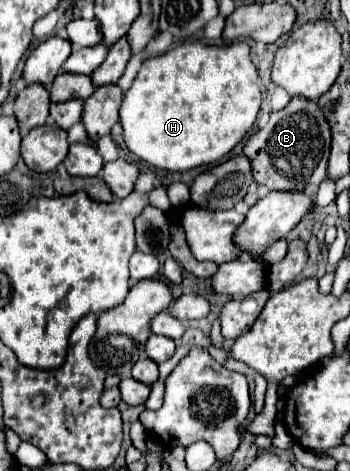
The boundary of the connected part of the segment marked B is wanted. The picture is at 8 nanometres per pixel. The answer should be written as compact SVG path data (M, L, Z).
M293 97L291 103L271 113L269 123L249 135L243 153L251 159L253 177L259 185L279 191L303 191L315 195L321 179L327 175L327 161L331 153L331 127L321 107L313 99Z

